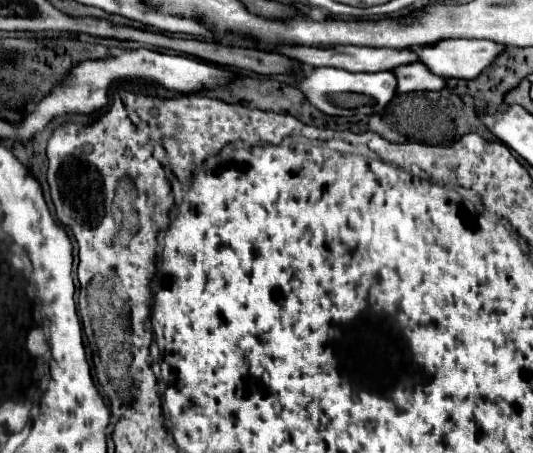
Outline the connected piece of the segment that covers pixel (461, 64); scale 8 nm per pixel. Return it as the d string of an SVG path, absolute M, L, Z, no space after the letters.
M442 39L426 47L408 47L426 69L444 79L474 79L486 69L504 47L490 41Z

